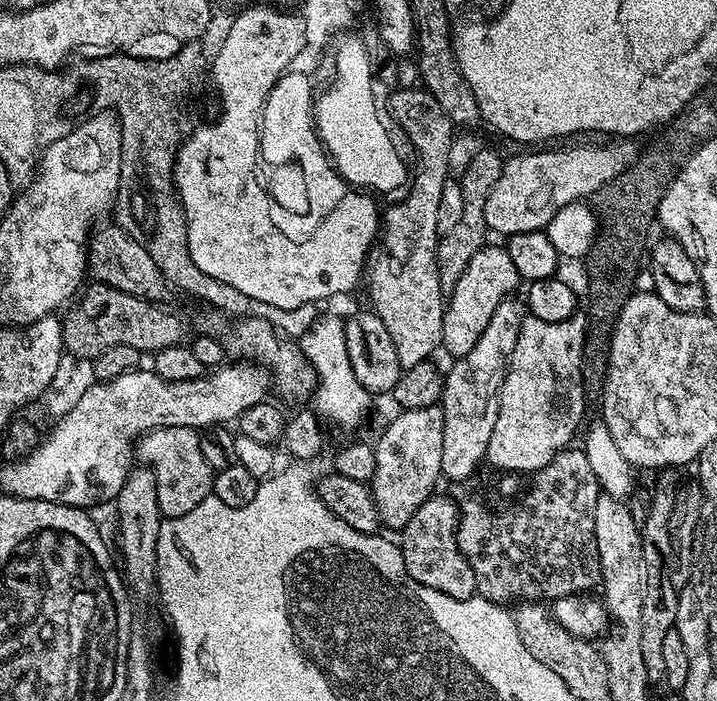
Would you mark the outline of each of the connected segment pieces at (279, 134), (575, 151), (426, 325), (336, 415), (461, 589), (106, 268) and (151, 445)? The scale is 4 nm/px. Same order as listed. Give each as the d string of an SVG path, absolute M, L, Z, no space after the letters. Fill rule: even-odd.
M291 70L280 76L271 88L263 108L260 123L260 155L261 161L268 166L297 163L306 178L308 192L308 208L326 211L335 200L343 195L339 173L331 163L327 152L320 143L319 133L314 123L314 92L312 96L311 77Z
M620 138L612 143L616 144L604 144L601 148L560 148L557 152L524 150L521 156L509 155L486 198L484 217L488 229L501 232L504 238L547 229L550 218L562 206L587 201L603 184L621 176L635 162L638 155L635 139Z
M415 86L412 88L399 88L397 87L395 91L392 93L392 97L388 100L388 106L387 111L389 113L392 112L392 116L394 119L397 120L398 123L400 123L400 128L402 131L405 132L407 143L412 145L412 151L414 153L414 161L416 160L416 168L414 164L414 171L411 173L410 176L410 183L407 185L406 191L399 197L401 198L400 201L397 202L397 204L392 204L389 206L388 209L383 209L382 212L382 227L379 229L378 235L380 235L380 241L376 244L376 253L372 256L372 265L368 268L368 292L370 295L372 295L372 304L370 304L371 311L375 312L376 316L378 318L382 318L382 322L386 326L386 330L390 330L390 338L394 342L394 350L398 350L398 362L400 363L401 369L409 368L410 366L418 366L418 362L422 362L423 360L429 359L433 354L432 351L435 350L435 348L439 349L441 347L440 339L442 338L442 318L444 317L444 305L446 303L446 294L443 290L440 289L440 271L438 270L438 264L436 262L436 241L438 239L438 233L436 230L436 227L438 226L438 201L442 199L442 186L446 186L446 182L450 179L450 172L448 172L448 159L452 156L452 132L454 133L454 125L452 122L452 119L449 118L449 116L446 114L446 110L442 110L442 106L438 106L438 102L434 102L434 98L432 95L429 94L427 88L423 86Z
M326 311L314 318L310 328L298 337L298 347L312 364L316 372L316 399L317 413L325 412L336 424L349 424L356 427L368 412L373 397L364 389L362 382L354 378L354 366L350 366L350 354L346 350L346 334L349 325L334 313Z
M433 494L406 522L402 530L404 537L399 537L400 552L404 555L406 570L414 582L422 586L430 586L430 590L438 590L450 598L468 600L477 595L476 572L470 562L462 554L456 541L456 527L460 525L460 510L457 501L452 501L448 496Z
M103 224L91 233L88 242L87 275L95 283L108 284L126 294L141 296L144 300L153 302L163 301L163 296L170 292L170 288L147 247L143 243L139 244L126 229L119 228L116 224Z
M157 428L140 437L138 456L151 467L156 478L156 489L160 499L160 515L167 518L190 514L198 506L206 490L211 489L212 476L207 462L200 453L200 437L194 428ZM176 444L188 444L188 448L176 448ZM206 475L206 476L204 476ZM192 495L192 496L188 496Z

